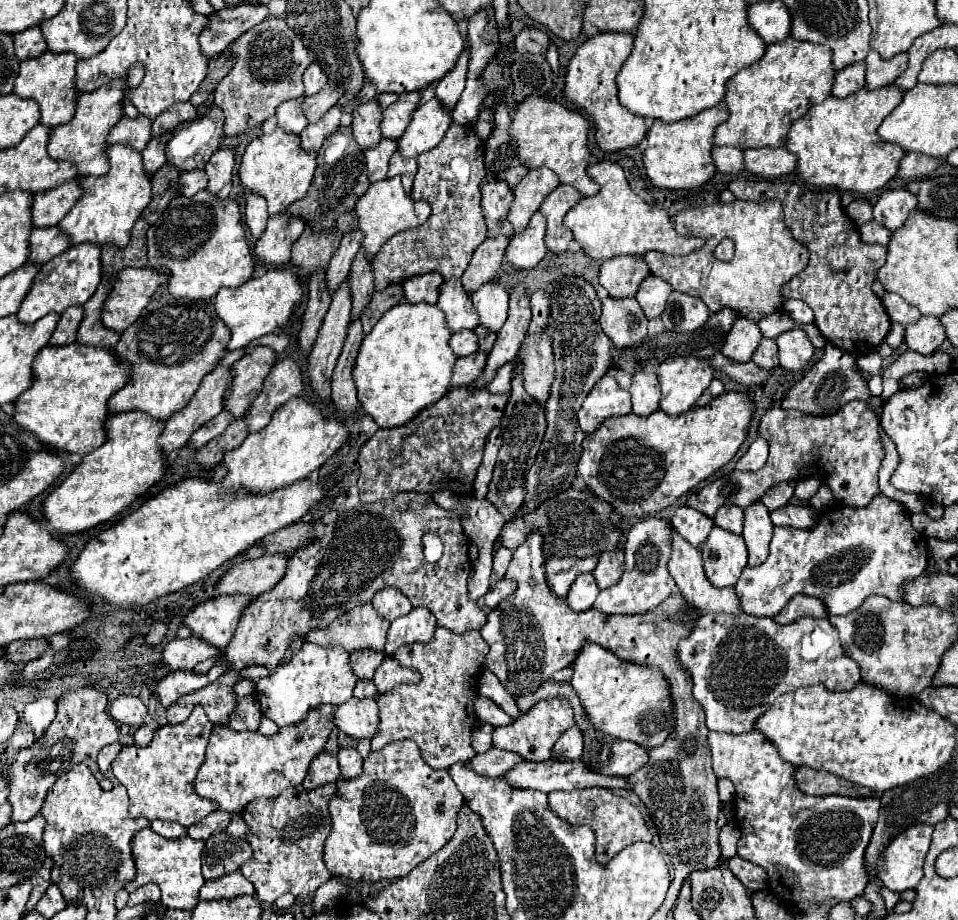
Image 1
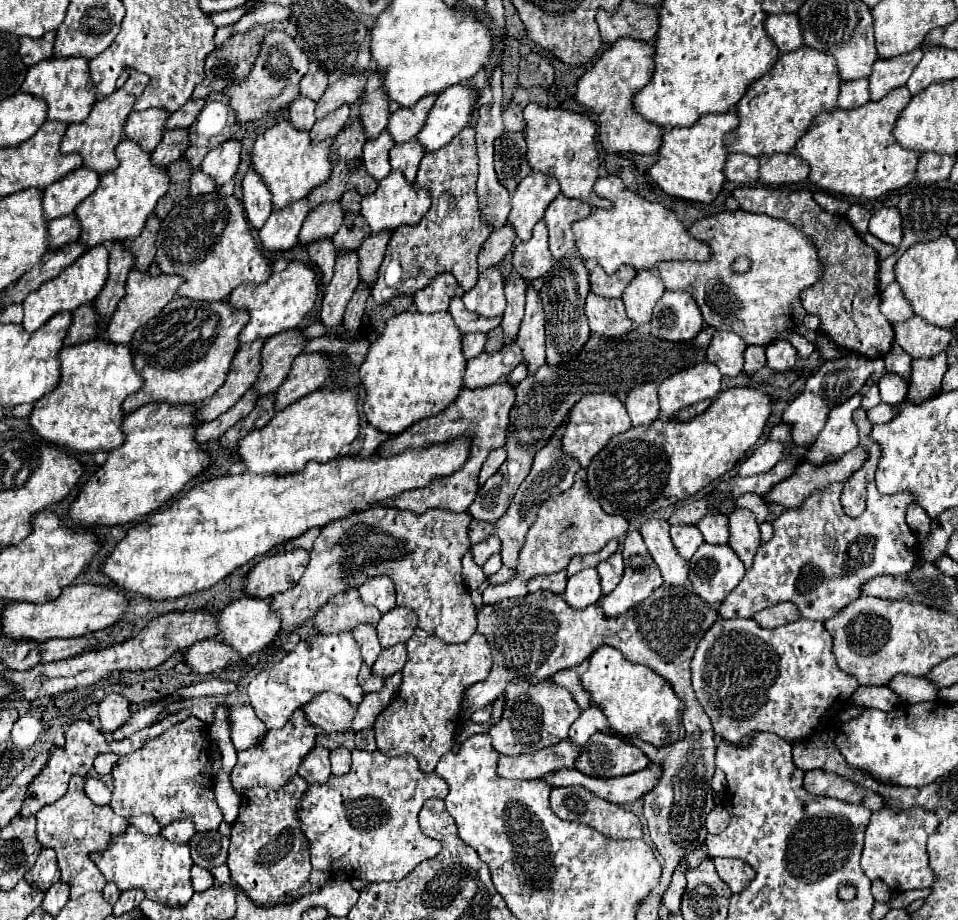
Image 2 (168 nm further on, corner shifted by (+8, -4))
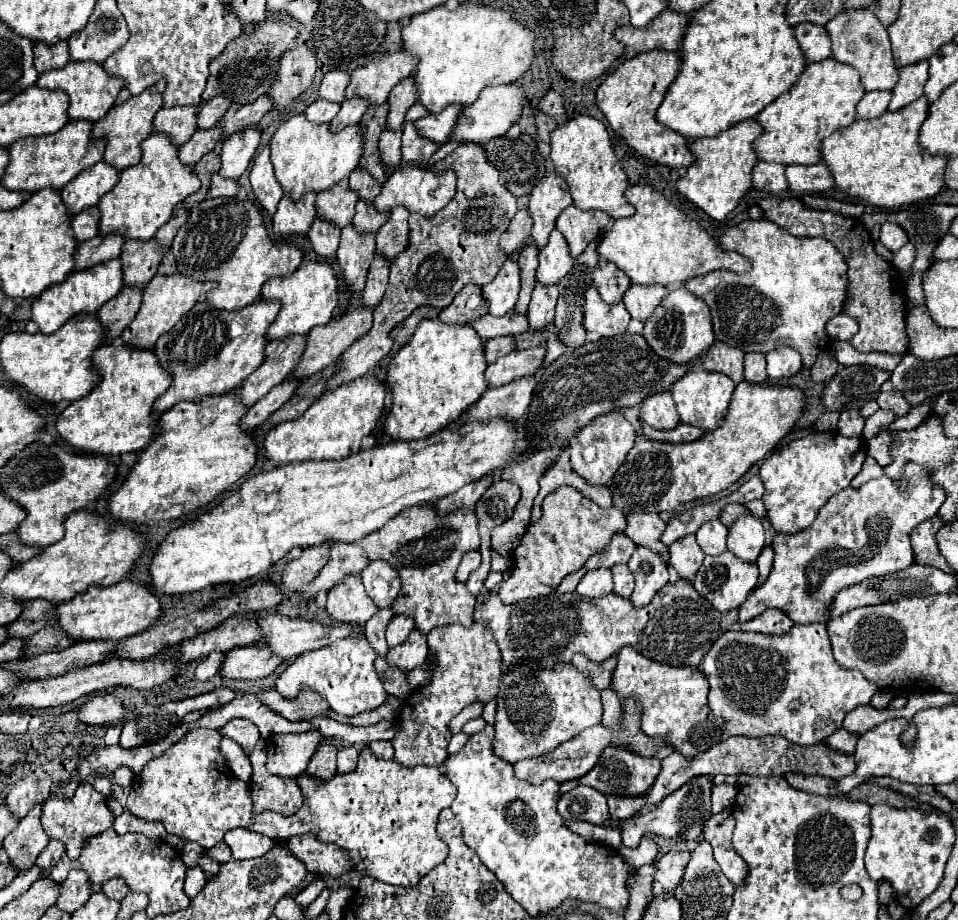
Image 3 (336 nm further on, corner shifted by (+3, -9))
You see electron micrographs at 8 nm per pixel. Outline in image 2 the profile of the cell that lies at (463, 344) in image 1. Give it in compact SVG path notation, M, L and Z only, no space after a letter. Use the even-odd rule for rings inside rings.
M463 334L463 338L461 338L463 354L467 358L479 356L483 352L483 344L485 344L485 334Z

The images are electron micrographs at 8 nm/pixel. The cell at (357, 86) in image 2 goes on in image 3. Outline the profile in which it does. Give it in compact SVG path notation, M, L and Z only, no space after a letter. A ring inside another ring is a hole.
M406 51L378 57L368 65L352 71L346 99L364 97L370 101L370 105L382 105L386 103L392 87L404 77L410 77L414 73L414 67L418 67L418 61L414 55L406 55Z

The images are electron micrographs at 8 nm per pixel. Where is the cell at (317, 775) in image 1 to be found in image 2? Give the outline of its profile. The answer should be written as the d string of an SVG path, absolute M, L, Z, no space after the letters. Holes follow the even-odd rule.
M315 746L299 766L299 776L309 784L325 784L331 778L329 766L329 750L323 746Z

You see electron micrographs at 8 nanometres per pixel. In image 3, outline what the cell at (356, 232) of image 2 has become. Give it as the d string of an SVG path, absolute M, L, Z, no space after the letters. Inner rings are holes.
M358 201L356 203L354 225L356 225L356 229L360 233L378 231L386 221L388 221L388 213L386 211L376 211L376 207L372 203L366 203L366 201Z

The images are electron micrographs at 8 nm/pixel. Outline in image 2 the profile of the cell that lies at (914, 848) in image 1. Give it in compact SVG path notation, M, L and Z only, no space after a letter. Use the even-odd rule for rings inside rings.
M911 808L911 810L899 812L899 814L889 812L889 810L873 812L871 814L871 822L867 826L867 832L865 832L865 848L863 848L863 856L861 856L863 872L871 880L885 882L893 892L905 892L905 890L913 890L913 888L929 888L931 882L933 882L933 872L929 868L925 842L935 832L937 824L939 824L937 814L935 812L927 812L923 808Z

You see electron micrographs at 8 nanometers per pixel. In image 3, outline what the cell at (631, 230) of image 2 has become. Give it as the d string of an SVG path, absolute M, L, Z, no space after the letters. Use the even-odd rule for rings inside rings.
M650 185L628 187L626 199L636 207L636 213L626 219L618 219L614 227L598 245L598 253L620 267L632 283L638 285L672 285L686 283L692 277L708 275L718 269L746 273L752 263L734 251L724 251L696 221L686 217L676 205L672 205L662 193Z

